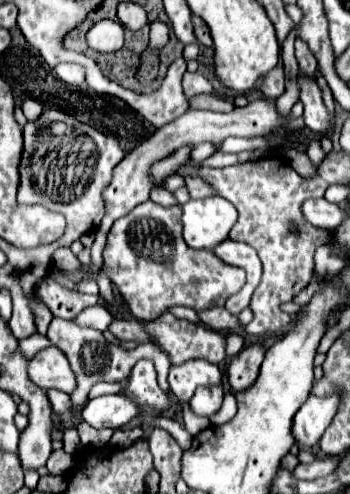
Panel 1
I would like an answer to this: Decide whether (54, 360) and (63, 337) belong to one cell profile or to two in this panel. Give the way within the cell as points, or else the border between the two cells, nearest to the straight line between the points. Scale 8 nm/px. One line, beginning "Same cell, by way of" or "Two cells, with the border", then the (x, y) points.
Two cells, with the border (50, 345), (56, 346), (60, 351), (64, 352), (75, 375), (76, 388), (70, 395)

